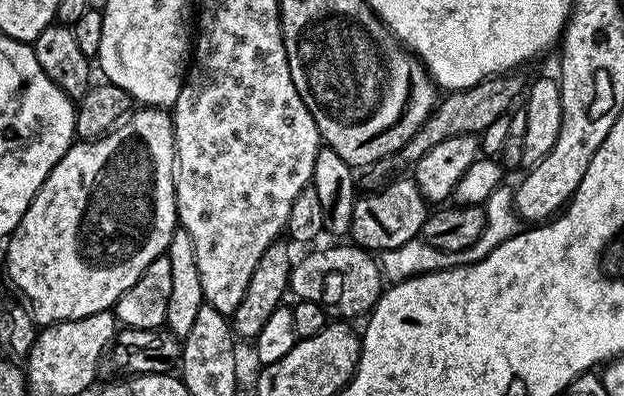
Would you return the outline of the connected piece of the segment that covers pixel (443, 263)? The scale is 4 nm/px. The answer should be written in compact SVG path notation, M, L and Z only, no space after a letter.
M504 183L490 196L484 205L486 211L485 231L477 243L459 252L445 253L431 244L425 244L422 238L415 238L401 247L384 250L379 257L380 268L384 278L390 282L403 281L405 277L419 276L423 273L432 273L435 270L451 269L453 266L471 265L487 257L489 252L495 250L501 243L515 237L522 230L522 222L514 209L514 186Z

